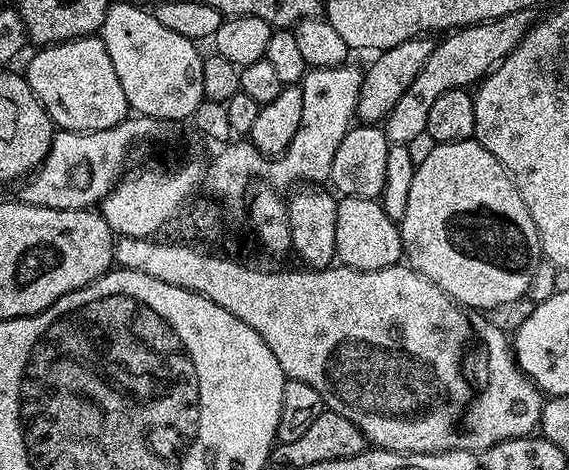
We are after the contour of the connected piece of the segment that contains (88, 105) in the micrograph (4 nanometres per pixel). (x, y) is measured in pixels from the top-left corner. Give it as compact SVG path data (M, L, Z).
M101 35L81 36L79 40L42 46L35 52L38 53L27 62L24 75L32 94L36 94L50 115L50 121L59 129L68 132L95 132L108 130L127 119L128 105L124 98L124 86L120 86L120 78L116 78L116 69L112 67L112 58L108 58L108 50L104 50Z

